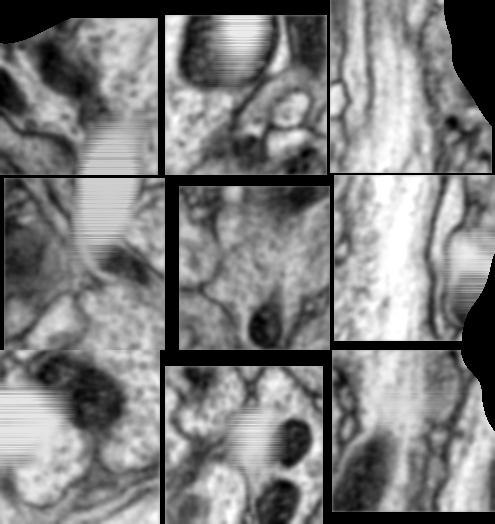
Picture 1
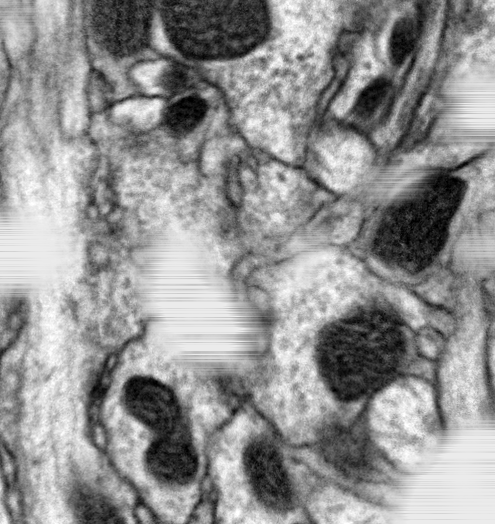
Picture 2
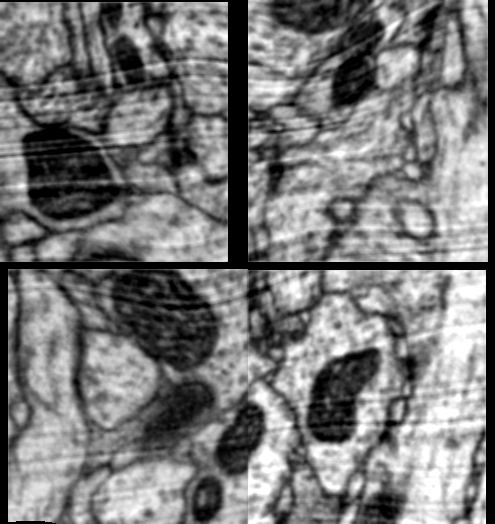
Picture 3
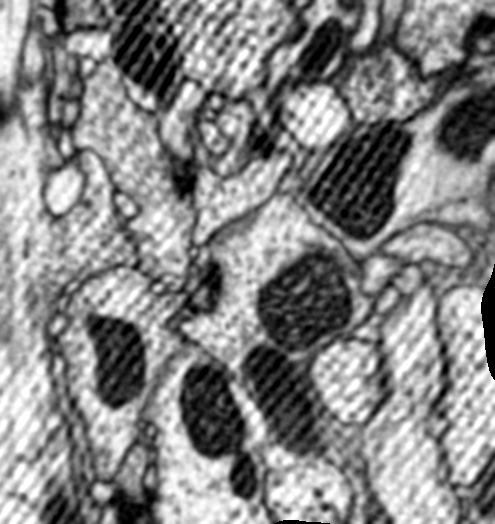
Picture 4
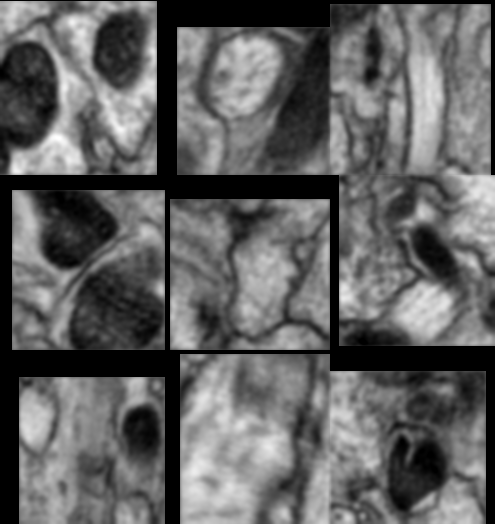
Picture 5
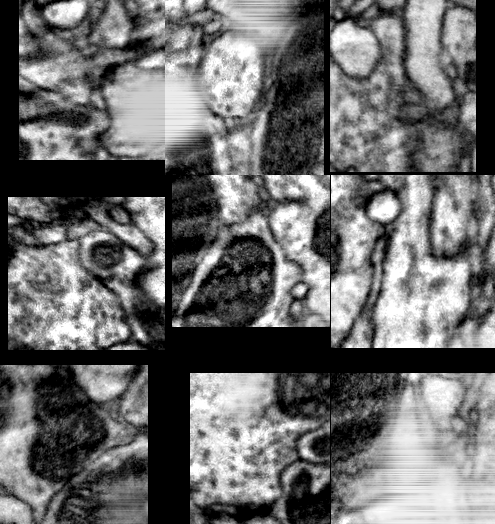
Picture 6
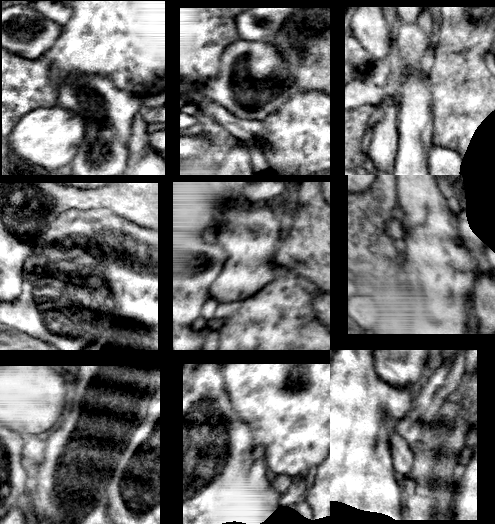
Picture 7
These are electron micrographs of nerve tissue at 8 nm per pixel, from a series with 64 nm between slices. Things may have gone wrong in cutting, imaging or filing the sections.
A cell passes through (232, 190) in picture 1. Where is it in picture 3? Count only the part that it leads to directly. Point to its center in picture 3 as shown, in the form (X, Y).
(300, 130)

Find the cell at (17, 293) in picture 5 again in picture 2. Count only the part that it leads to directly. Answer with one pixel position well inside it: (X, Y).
(414, 311)

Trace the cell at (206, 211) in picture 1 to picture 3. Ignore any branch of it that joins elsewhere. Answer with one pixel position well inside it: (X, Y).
(256, 138)

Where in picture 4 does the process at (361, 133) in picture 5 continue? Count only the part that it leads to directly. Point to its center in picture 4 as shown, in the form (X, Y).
(70, 111)

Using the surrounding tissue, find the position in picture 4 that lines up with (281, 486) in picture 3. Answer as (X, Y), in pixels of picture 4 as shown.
(158, 461)

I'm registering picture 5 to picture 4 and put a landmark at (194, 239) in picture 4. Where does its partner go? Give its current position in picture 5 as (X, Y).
(231, 274)

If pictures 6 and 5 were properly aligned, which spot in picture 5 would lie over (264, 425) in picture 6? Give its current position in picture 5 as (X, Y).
(362, 395)

